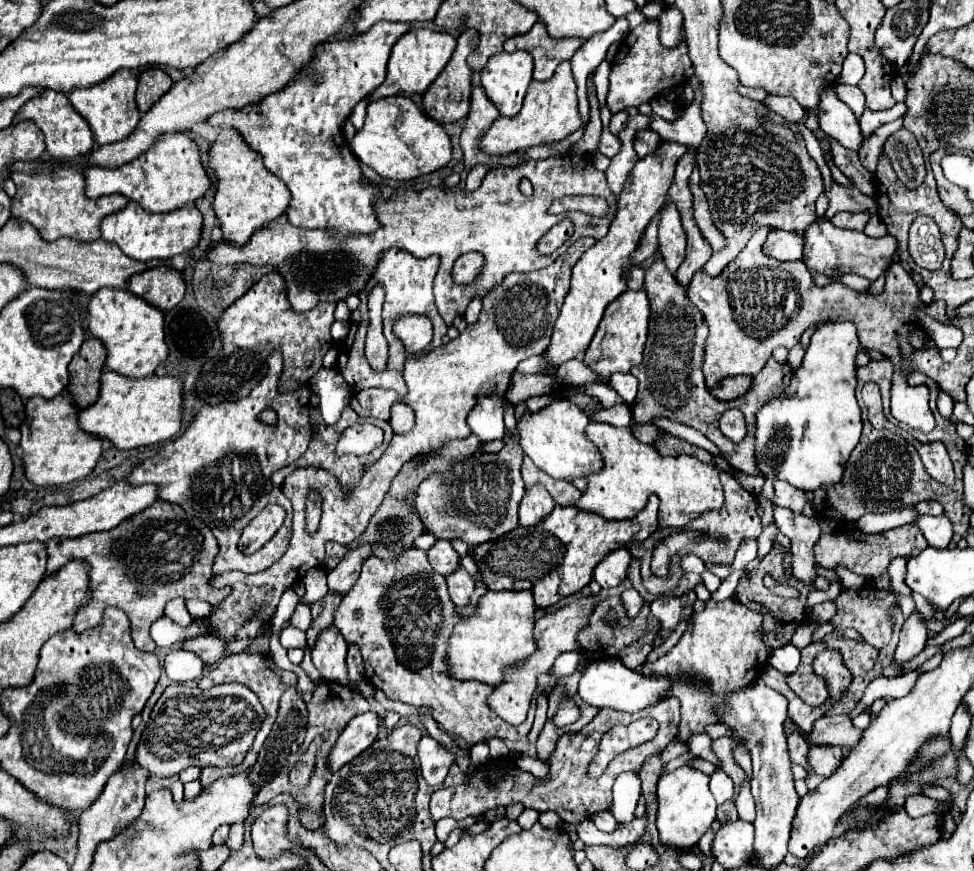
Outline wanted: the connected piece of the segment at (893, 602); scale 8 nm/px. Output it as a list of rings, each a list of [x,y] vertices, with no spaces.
[[[861,588],[861,590],[843,590],[839,598],[835,600],[839,606],[839,614],[831,620],[837,628],[855,628],[865,642],[869,642],[875,648],[883,648],[893,632],[893,622],[891,622],[891,610],[897,608],[897,596],[887,590],[877,590],[877,588]]]

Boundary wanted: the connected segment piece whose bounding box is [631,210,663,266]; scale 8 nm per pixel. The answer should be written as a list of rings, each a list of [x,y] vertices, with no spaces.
[[[657,212],[657,216],[649,222],[649,226],[645,228],[641,240],[639,240],[639,246],[637,250],[633,250],[631,254],[631,266],[639,266],[641,262],[645,262],[657,248],[659,248],[659,242],[657,242],[657,226],[659,226],[659,218],[661,218],[661,212]]]

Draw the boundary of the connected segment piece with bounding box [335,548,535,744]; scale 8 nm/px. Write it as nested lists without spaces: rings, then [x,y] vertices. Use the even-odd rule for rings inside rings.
[[[411,548],[401,554],[397,562],[385,564],[373,556],[363,562],[357,584],[335,612],[335,626],[347,642],[355,642],[361,648],[367,682],[383,690],[387,698],[435,708],[435,722],[469,744],[487,742],[491,738],[521,740],[529,734],[535,712],[529,712],[523,724],[511,726],[503,722],[487,702],[493,686],[473,680],[459,682],[447,672],[449,638],[455,624],[465,618],[467,616],[461,616],[451,602],[445,590],[445,578],[429,566],[427,552]],[[357,610],[363,614],[361,618],[355,618]]]

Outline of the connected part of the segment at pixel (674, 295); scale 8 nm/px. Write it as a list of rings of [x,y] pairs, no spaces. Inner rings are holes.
[[[661,258],[647,268],[645,292],[651,302],[651,320],[643,362],[631,370],[631,374],[639,380],[639,394],[633,402],[633,424],[651,424],[657,418],[667,418],[691,426],[705,434],[733,464],[735,470],[745,472],[749,476],[761,476],[761,472],[757,470],[754,446],[756,414],[769,398],[783,394],[783,388],[789,386],[793,370],[787,364],[779,364],[771,358],[765,368],[755,376],[755,388],[751,388],[745,396],[731,401],[713,398],[705,386],[701,370],[707,338],[705,318],[699,310],[693,310],[695,306],[689,302],[687,290],[669,274]],[[730,408],[738,408],[746,418],[747,434],[741,444],[731,442],[719,430],[719,418]]]

